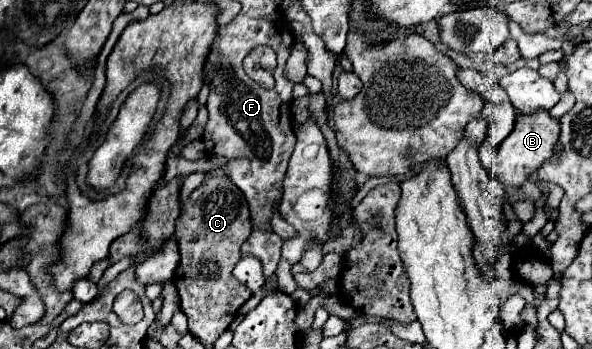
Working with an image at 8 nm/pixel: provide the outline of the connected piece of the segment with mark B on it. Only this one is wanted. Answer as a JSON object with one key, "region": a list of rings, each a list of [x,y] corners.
{"region":[[[547,111],[535,113],[531,117],[519,115],[515,129],[497,149],[495,163],[491,167],[491,179],[501,185],[515,185],[515,187],[523,185],[523,181],[527,181],[547,159],[551,159],[553,145],[557,139],[559,139],[559,121],[551,119]]]}

